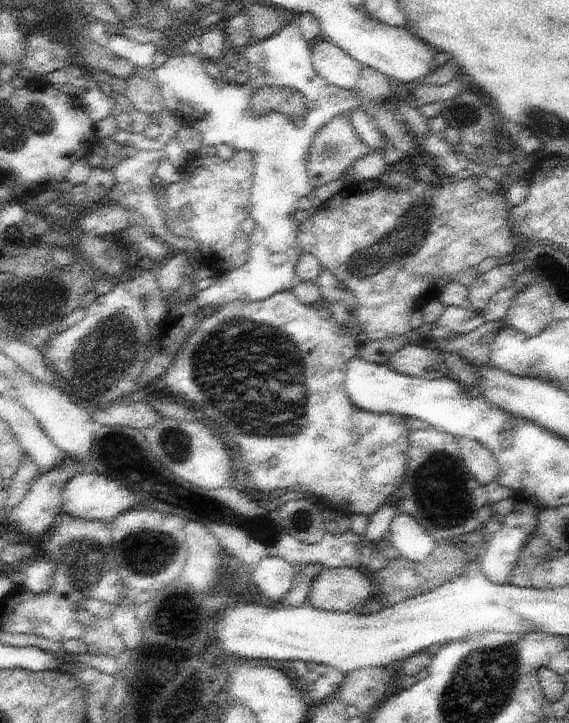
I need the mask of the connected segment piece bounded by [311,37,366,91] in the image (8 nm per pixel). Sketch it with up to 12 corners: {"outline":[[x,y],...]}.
{"outline":[[323,37],[311,45],[322,78],[349,91],[364,64]]}

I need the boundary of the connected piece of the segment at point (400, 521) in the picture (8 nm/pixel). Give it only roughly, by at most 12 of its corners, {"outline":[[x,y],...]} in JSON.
{"outline":[[400,513],[390,545],[412,562],[434,552],[437,540],[416,518]]}

